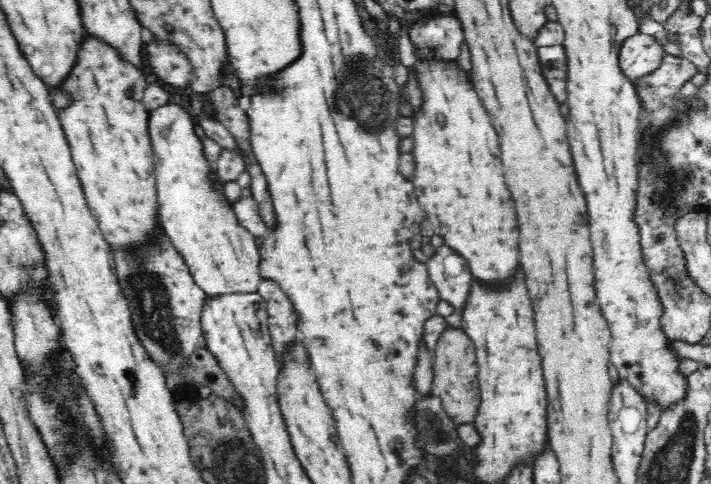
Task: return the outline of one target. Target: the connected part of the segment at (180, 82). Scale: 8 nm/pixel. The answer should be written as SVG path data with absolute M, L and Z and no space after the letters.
M151 41L148 45L149 64L164 83L173 87L188 87L190 82L190 63L188 59L166 43Z

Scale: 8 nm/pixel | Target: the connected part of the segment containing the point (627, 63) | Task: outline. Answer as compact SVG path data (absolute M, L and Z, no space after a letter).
M639 32L622 40L618 48L618 64L622 72L634 81L634 78L654 70L664 52L654 37Z

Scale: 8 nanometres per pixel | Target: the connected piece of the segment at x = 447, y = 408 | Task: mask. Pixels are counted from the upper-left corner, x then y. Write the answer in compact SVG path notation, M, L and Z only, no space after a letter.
M446 329L440 336L434 351L434 398L441 401L441 406L456 426L473 424L481 404L478 381L478 365L475 346L472 339L460 329Z

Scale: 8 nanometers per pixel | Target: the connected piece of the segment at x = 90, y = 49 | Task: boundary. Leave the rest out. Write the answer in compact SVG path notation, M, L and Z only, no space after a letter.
M86 38L74 74L66 80L66 88L72 93L75 104L70 108L58 110L65 137L68 139L75 167L94 218L105 241L113 251L122 251L124 255L136 255L156 247L163 249L166 234L159 215L158 189L155 179L154 151L148 134L148 109L142 98L146 88L146 78L136 72L130 64L118 60L102 42L96 38Z

